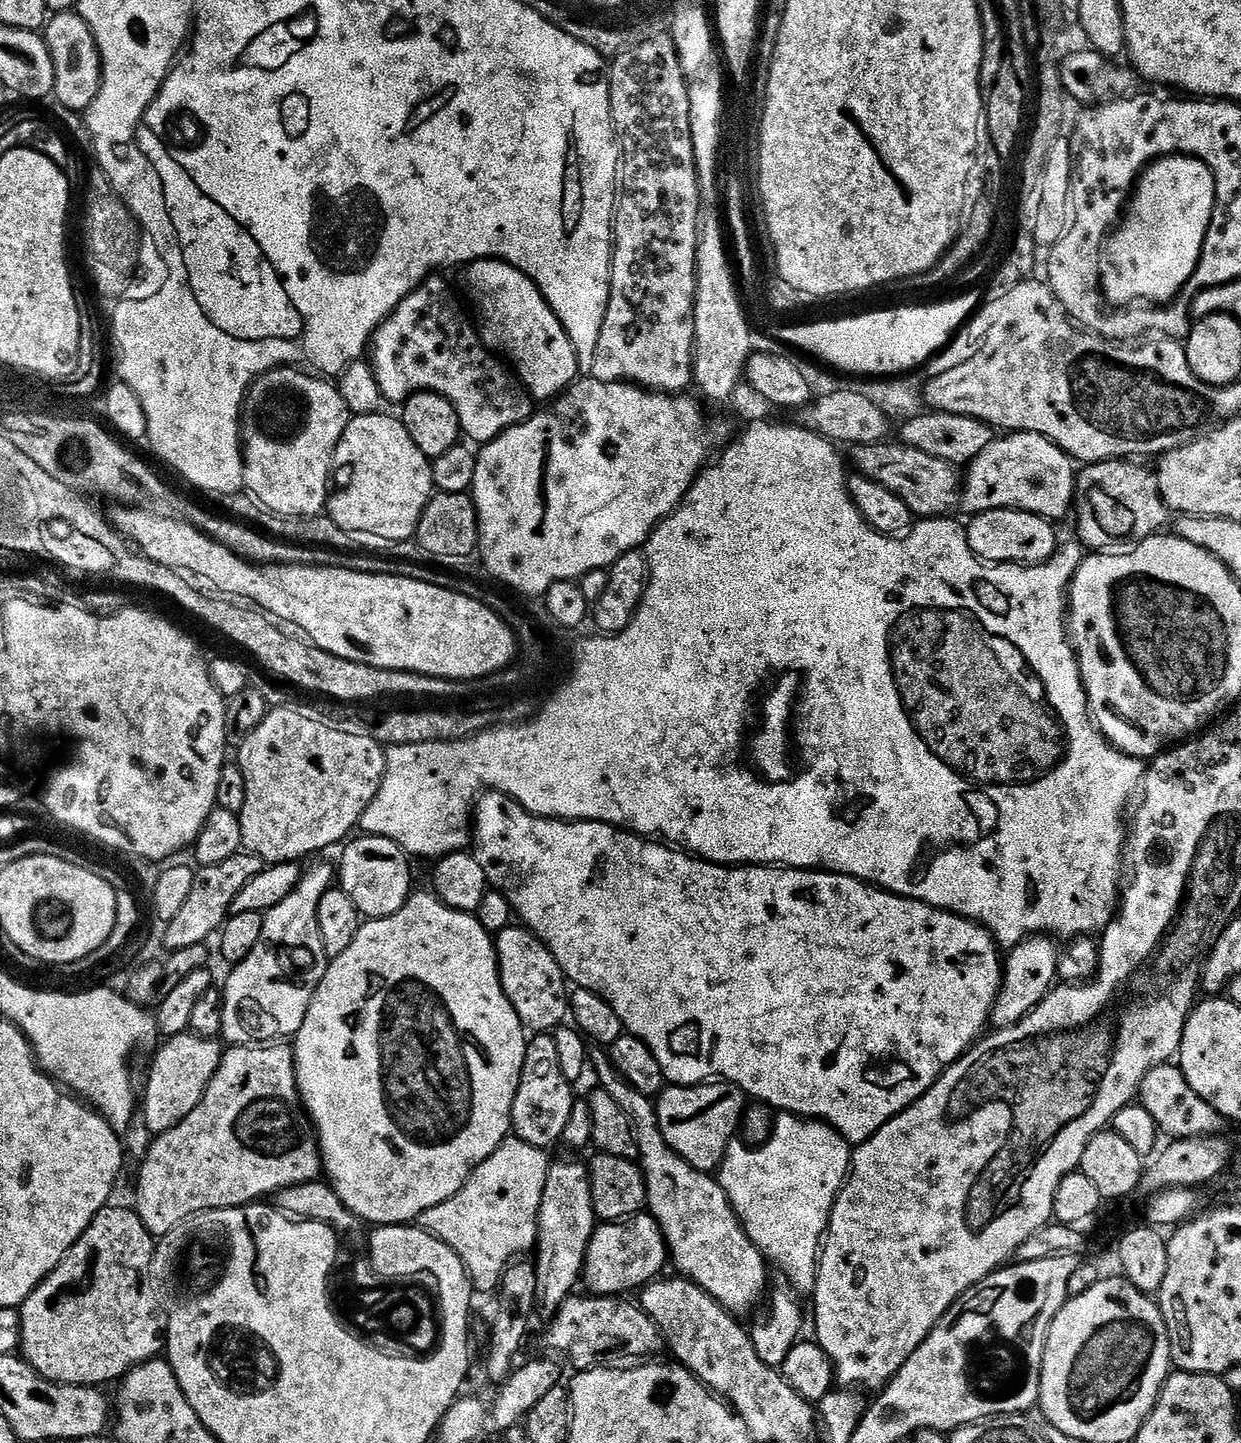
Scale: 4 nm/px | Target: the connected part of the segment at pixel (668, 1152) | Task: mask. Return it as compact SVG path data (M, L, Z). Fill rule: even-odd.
M596 1046L590 1052L590 1068L596 1071L596 1080L599 1087L614 1102L620 1104L620 1109L627 1114L628 1120L632 1123L632 1133L636 1136L640 1159L638 1161L640 1171L644 1174L644 1181L648 1187L647 1211L658 1222L658 1226L664 1235L664 1241L668 1244L671 1263L676 1263L676 1268L681 1277L692 1281L706 1294L710 1294L727 1312L744 1318L747 1312L752 1312L756 1308L756 1303L769 1291L768 1272L769 1265L766 1263L764 1255L750 1242L743 1224L736 1216L736 1211L732 1209L730 1198L726 1190L722 1190L719 1179L715 1175L698 1170L686 1162L686 1158L679 1156L674 1149L666 1142L662 1130L658 1126L658 1114L653 1097L642 1094L635 1088L627 1078L616 1069L615 1062L611 1055L603 1047Z

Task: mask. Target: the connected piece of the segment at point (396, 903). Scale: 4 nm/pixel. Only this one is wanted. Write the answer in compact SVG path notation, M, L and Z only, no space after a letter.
M367 834L358 836L343 845L345 848L340 856L340 868L338 864L338 887L350 898L350 902L354 902L361 917L381 920L390 914L398 914L414 891L408 853L390 842L390 838Z

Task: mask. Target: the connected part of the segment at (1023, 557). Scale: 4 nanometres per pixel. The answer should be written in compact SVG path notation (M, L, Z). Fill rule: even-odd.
M994 509L973 515L966 524L970 550L989 564L1044 564L1058 551L1053 521L1018 509Z

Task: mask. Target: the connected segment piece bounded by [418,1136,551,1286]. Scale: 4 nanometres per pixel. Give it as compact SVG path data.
M509 1136L498 1150L475 1168L462 1190L452 1199L438 1207L424 1211L418 1218L419 1225L432 1235L444 1240L462 1258L469 1279L475 1285L501 1283L504 1270L516 1258L514 1256L535 1247L537 1236L537 1214L541 1208L542 1193L545 1190L546 1174L551 1164L549 1153L527 1143L517 1136Z

